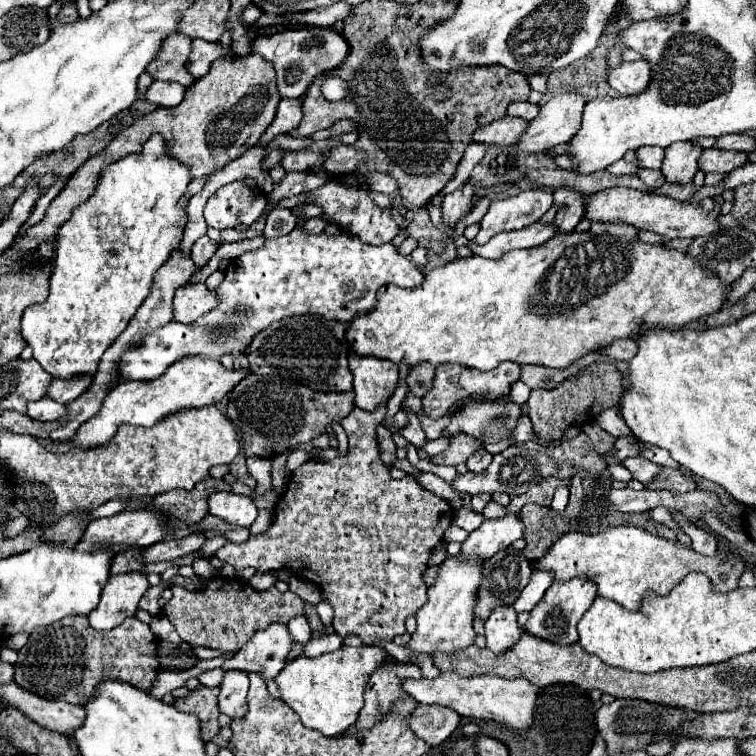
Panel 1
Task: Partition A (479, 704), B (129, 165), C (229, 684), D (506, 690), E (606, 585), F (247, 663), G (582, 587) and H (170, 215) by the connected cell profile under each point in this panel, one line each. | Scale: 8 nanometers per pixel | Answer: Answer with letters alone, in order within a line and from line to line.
A D
B H
C
E
F
G

